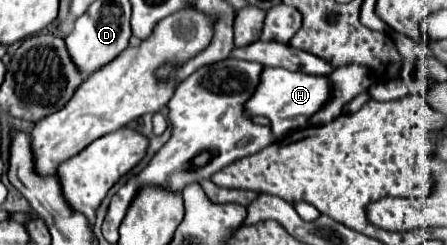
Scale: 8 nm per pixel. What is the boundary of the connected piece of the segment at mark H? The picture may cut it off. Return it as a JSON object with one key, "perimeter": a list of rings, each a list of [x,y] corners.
{"perimeter":[[[265,69],[261,73],[261,83],[251,101],[245,105],[245,109],[251,115],[265,115],[271,119],[273,137],[283,137],[295,129],[303,129],[307,121],[325,107],[325,103],[331,99],[333,85],[329,77],[317,77],[317,75],[303,75],[303,73],[291,73],[287,69]]]}

